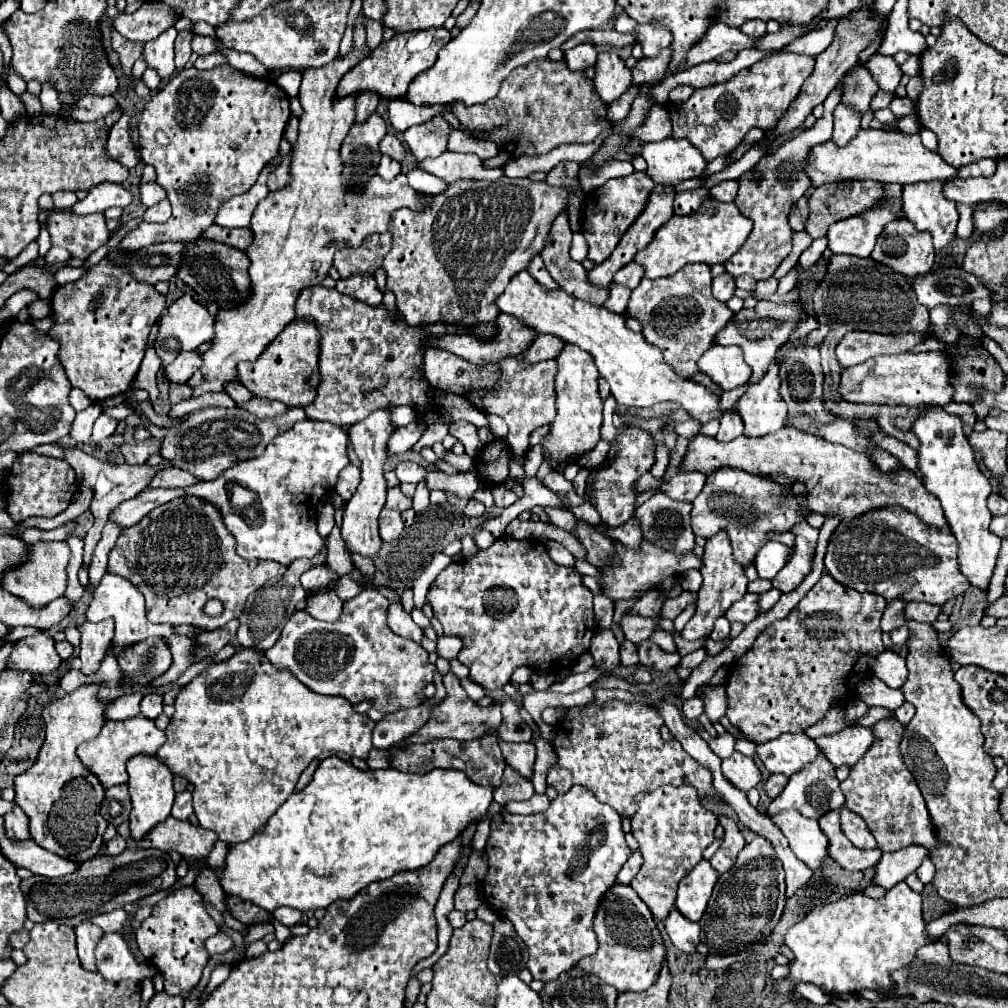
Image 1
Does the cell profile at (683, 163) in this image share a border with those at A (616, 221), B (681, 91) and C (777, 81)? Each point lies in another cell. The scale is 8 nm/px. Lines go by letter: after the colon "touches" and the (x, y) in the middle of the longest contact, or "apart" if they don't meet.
A: touches (650, 178)
B: apart
C: touches (693, 145)

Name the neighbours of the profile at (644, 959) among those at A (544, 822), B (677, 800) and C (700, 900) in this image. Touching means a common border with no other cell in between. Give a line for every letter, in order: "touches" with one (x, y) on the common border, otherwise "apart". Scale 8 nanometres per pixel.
A: touches (593, 925)
B: touches (642, 900)
C: apart

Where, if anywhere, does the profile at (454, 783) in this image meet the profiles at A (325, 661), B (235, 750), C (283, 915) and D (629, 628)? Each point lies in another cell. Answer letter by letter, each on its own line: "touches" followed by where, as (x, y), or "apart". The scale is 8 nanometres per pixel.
A: apart
B: touches (264, 825)
C: touches (287, 907)
D: apart

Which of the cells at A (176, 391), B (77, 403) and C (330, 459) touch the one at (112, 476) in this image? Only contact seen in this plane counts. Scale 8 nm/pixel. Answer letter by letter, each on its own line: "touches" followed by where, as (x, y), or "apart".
A: apart
B: apart
C: touches (126, 500)

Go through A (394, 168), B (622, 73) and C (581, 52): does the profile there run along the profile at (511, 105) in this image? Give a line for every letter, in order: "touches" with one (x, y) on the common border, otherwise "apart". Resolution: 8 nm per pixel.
A: apart
B: touches (596, 93)
C: touches (570, 69)

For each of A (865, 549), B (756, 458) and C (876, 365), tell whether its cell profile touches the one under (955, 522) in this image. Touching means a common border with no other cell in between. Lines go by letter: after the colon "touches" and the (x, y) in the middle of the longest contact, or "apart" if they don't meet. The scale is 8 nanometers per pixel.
A: touches (956, 555)
B: touches (938, 500)
C: touches (934, 405)

